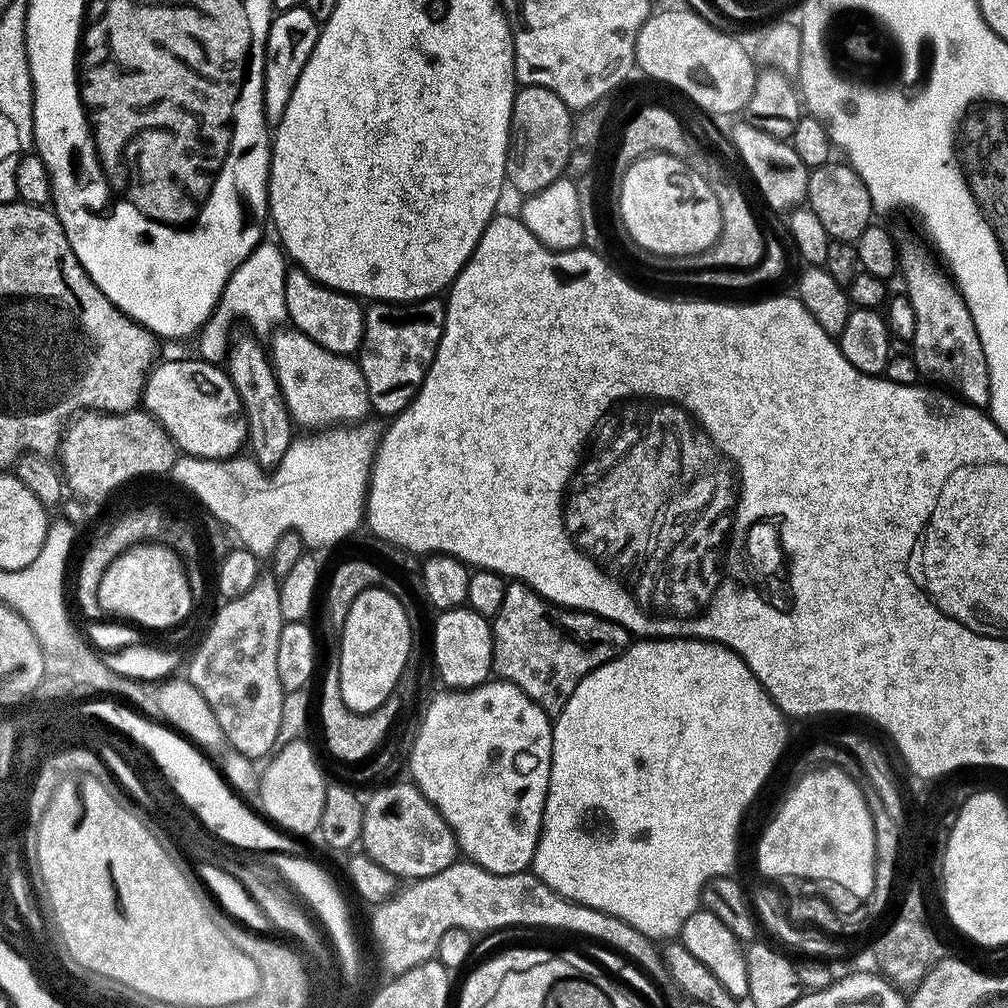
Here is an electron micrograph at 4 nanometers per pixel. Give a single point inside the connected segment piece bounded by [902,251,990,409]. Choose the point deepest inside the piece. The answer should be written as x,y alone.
945,347

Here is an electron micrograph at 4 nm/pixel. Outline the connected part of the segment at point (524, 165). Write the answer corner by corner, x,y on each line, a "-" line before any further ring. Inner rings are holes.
523,86
512,103
512,131
508,137
506,180
523,194
546,190
569,171
572,159
573,109
542,86

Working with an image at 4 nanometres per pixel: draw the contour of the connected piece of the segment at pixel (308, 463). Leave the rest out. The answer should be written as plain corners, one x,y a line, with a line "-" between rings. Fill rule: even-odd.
357,422
347,426
337,426
335,428
325,428
323,430
313,431
311,434
304,434
304,437
295,437
290,446
286,450
286,455
282,458
282,462
278,467
273,469
272,475
267,481
267,486
262,489
261,498
259,500
260,510
266,514
267,522
272,526
273,535
279,536
285,532
297,531
299,536
304,541
305,547
310,550
320,550
316,548
328,548
331,544
336,544
339,540
344,540
356,527
361,527
362,521
366,516
366,501
368,498
368,479
372,473
372,460
376,457
376,448
380,444
380,437
382,435
381,429
375,428
369,422

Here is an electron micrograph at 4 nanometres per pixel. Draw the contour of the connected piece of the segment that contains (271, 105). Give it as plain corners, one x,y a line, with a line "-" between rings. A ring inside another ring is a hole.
302,6
273,15
264,47
264,119
269,125
279,124
282,114
286,114
286,106
290,106
290,94
294,94
294,86
298,86
298,78
302,78
306,62
310,62
310,54
314,54
314,46
320,37
321,27
321,21
316,20
314,14
310,14
310,10

